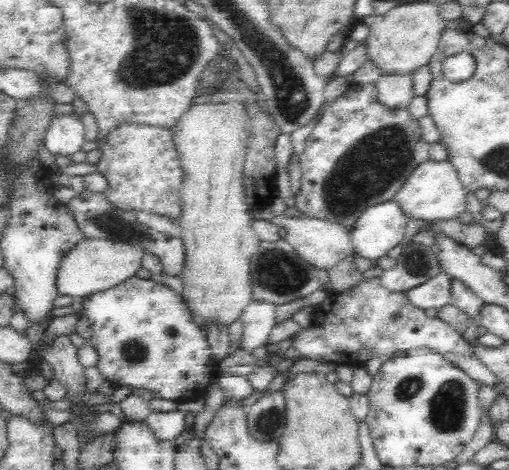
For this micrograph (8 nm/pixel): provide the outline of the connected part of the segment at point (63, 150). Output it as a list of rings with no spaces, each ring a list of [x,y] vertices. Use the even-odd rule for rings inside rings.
[[[59,115],[50,120],[44,136],[44,145],[55,156],[71,157],[82,150],[85,129],[81,120],[74,115]]]

